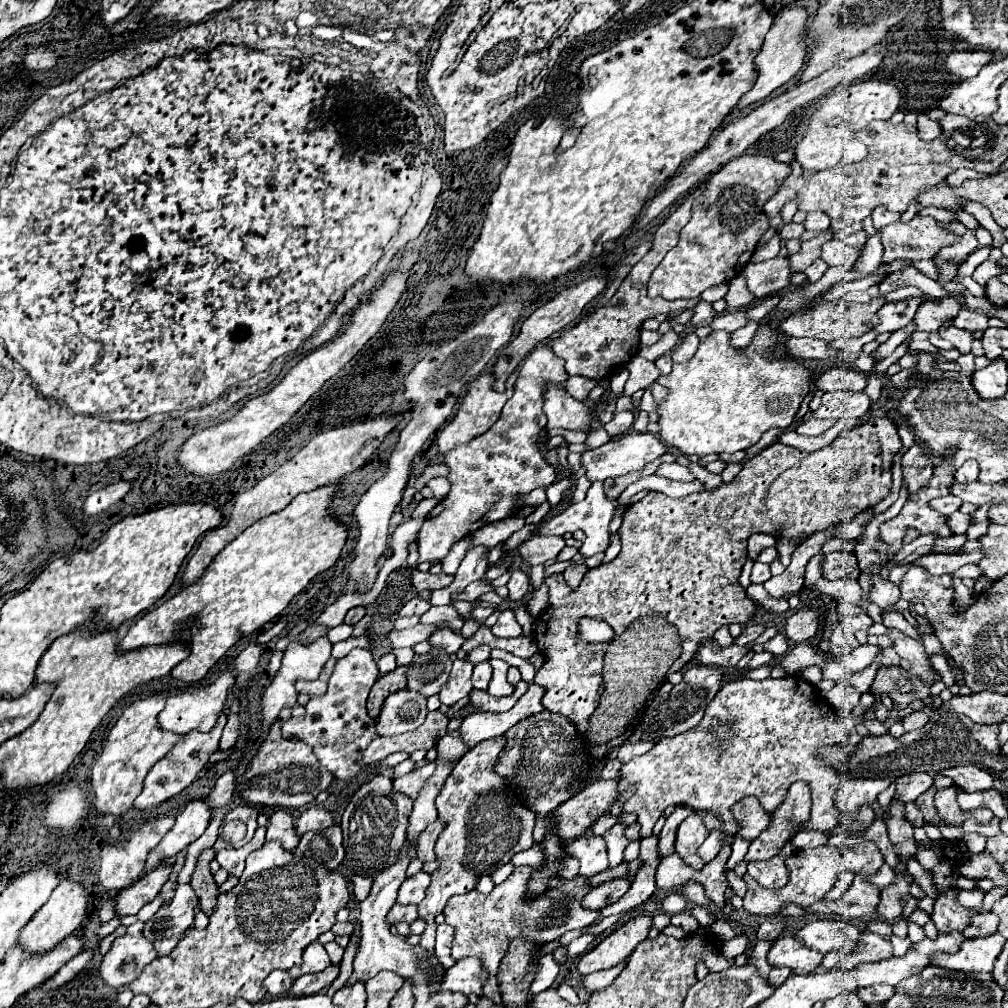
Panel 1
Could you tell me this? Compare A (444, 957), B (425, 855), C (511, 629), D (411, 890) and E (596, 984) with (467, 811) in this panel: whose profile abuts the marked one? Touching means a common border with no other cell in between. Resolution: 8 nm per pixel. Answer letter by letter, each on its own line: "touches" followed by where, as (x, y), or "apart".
A: touches (434, 945)
B: touches (439, 835)
C: apart
D: touches (426, 890)
E: apart

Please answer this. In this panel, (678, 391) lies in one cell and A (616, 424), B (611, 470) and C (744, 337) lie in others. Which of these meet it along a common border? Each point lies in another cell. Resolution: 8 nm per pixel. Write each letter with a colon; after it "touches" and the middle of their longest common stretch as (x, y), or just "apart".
A: apart
B: touches (664, 442)
C: touches (745, 345)

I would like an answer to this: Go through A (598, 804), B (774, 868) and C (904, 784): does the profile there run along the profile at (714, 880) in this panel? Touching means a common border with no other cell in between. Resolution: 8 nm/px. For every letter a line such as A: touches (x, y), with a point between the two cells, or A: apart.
A: apart
B: apart
C: apart

